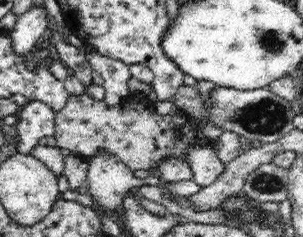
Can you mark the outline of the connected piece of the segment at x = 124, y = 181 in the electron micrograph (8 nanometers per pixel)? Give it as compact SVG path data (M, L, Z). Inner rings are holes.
M102 151L89 159L87 192L112 215L121 213L122 199L132 188L150 184L150 178L137 178L118 157Z

